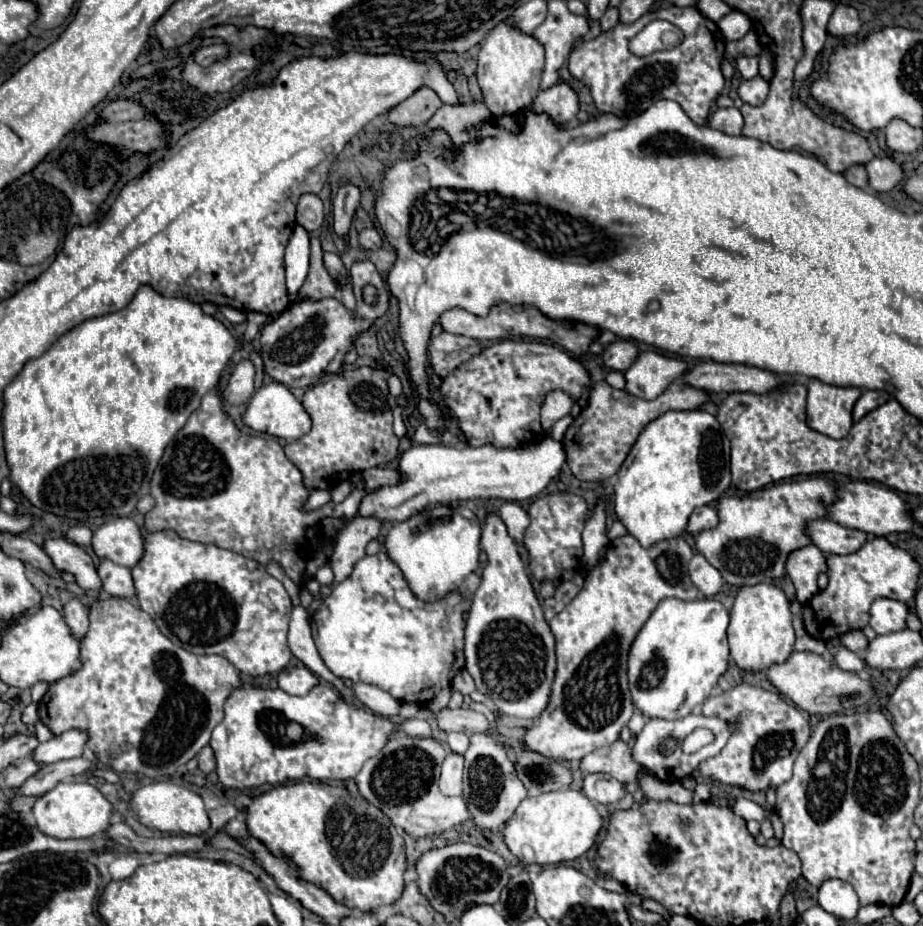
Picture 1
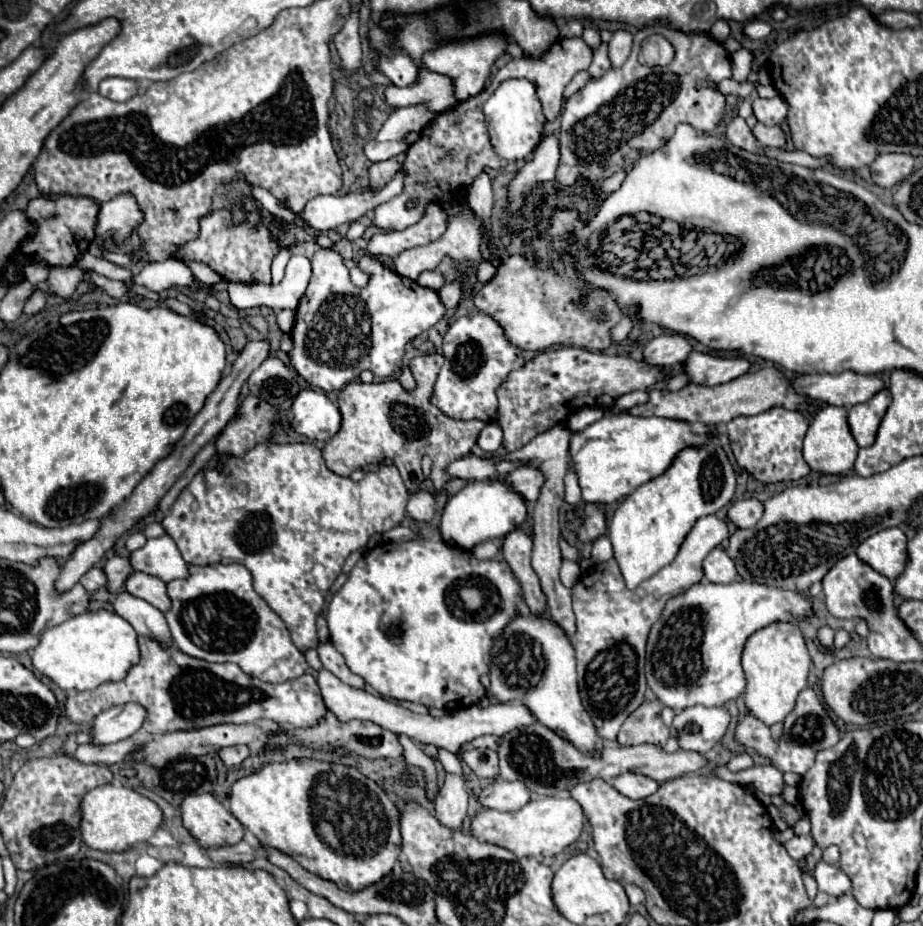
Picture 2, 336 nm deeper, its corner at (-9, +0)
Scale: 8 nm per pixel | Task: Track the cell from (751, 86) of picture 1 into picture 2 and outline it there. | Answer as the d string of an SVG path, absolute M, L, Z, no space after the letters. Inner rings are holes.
M778 92L776 99L760 99L760 98L773 98L773 97L758 97L752 101L752 109L754 109L754 115L760 123L764 125L780 125L786 117L786 105L784 101L780 99L782 95Z

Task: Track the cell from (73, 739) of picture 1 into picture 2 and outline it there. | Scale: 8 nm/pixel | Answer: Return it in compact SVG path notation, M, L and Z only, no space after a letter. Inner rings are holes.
M126 703L110 707L94 717L92 721L92 743L110 745L122 739L128 739L142 727L146 711L138 703Z

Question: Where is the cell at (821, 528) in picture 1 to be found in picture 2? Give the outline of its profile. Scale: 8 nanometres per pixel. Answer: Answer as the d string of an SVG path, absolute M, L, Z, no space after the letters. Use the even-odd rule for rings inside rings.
M898 527L878 531L860 543L856 555L880 575L894 581L906 565L906 535Z

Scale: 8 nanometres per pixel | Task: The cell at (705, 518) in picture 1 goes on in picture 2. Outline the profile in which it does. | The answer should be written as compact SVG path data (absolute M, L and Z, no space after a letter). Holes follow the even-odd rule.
M740 499L728 507L728 521L736 527L754 527L762 517L762 503L758 499Z

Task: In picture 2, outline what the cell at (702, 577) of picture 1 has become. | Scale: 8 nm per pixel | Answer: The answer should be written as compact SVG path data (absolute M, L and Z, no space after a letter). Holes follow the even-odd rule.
M716 547L714 551L708 553L702 567L704 567L704 577L710 583L732 583L732 581L736 581L736 567L734 567L732 559L726 555L726 551L720 547Z

